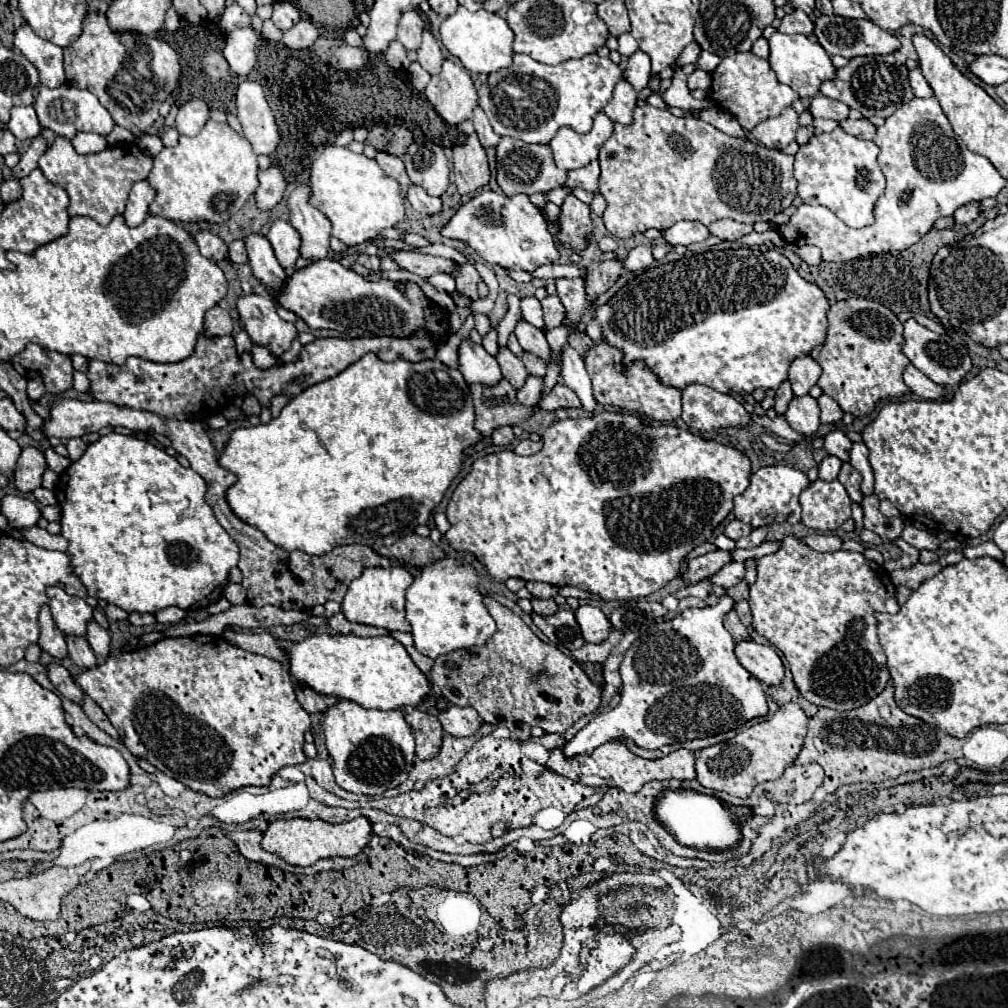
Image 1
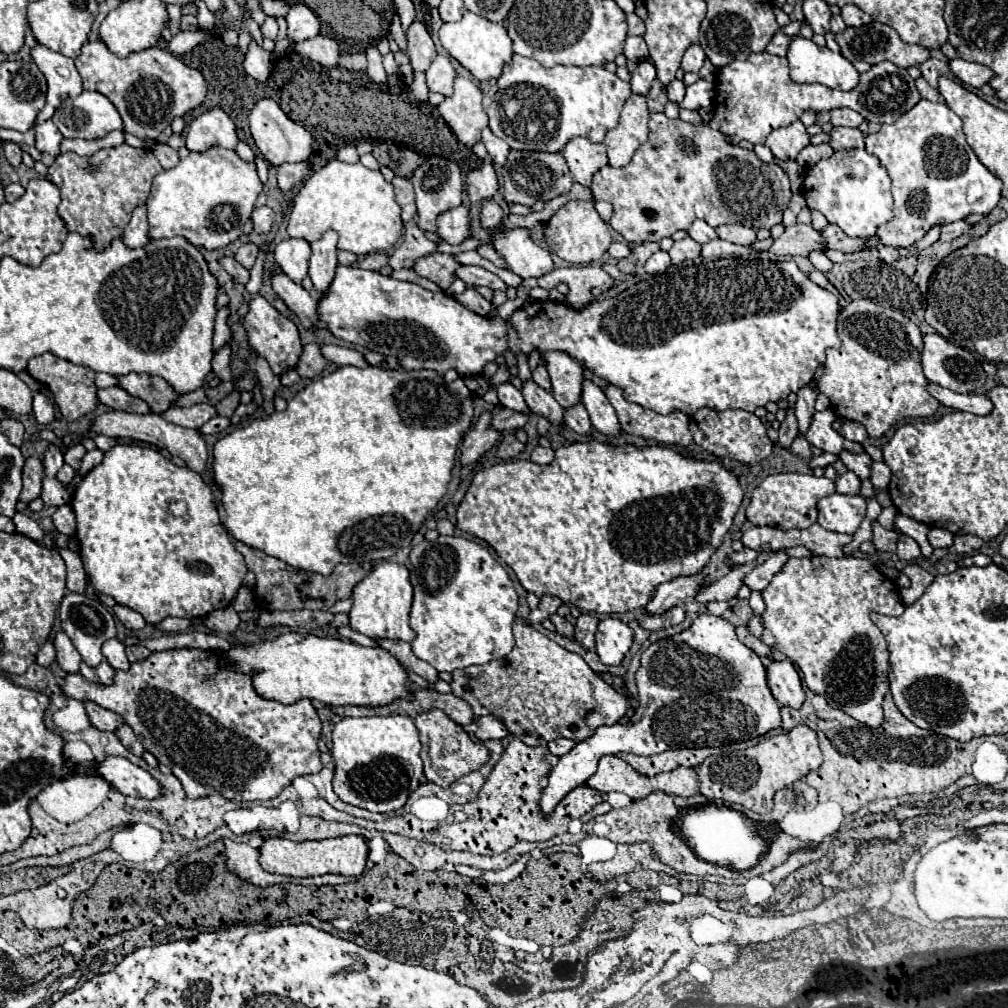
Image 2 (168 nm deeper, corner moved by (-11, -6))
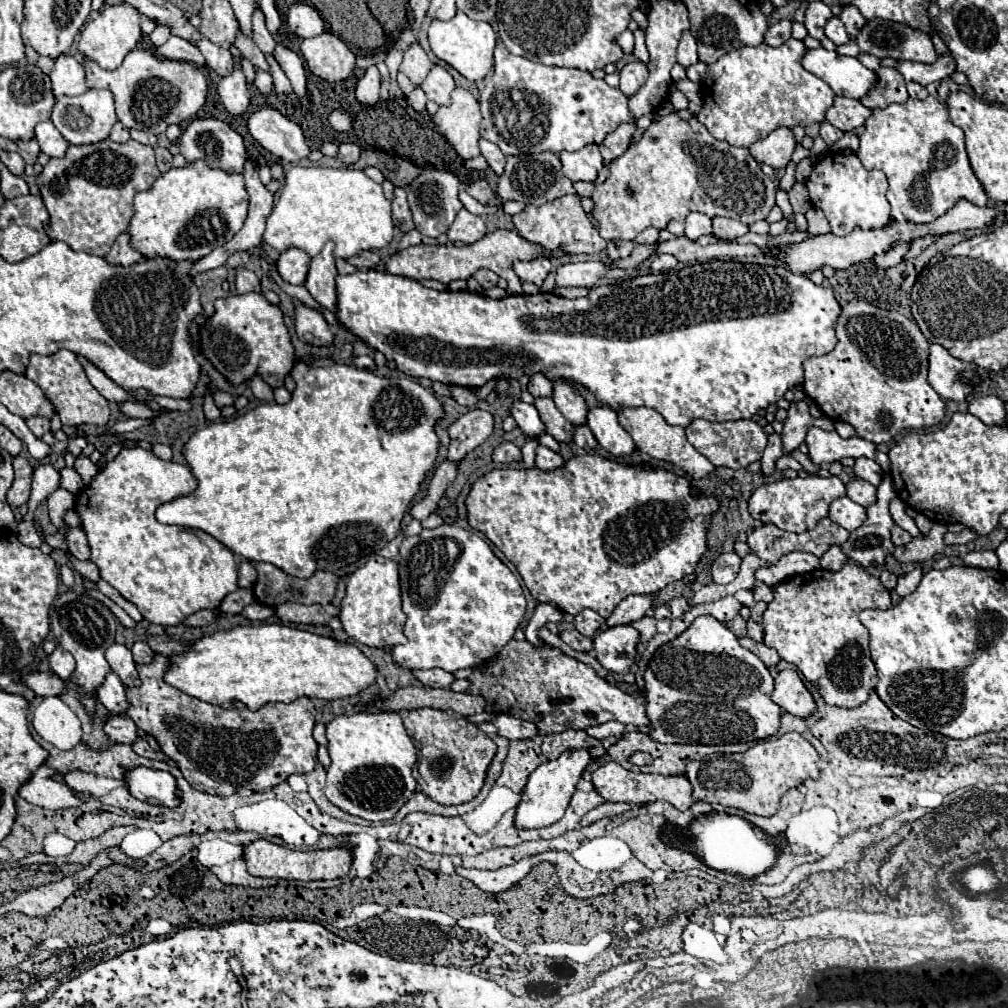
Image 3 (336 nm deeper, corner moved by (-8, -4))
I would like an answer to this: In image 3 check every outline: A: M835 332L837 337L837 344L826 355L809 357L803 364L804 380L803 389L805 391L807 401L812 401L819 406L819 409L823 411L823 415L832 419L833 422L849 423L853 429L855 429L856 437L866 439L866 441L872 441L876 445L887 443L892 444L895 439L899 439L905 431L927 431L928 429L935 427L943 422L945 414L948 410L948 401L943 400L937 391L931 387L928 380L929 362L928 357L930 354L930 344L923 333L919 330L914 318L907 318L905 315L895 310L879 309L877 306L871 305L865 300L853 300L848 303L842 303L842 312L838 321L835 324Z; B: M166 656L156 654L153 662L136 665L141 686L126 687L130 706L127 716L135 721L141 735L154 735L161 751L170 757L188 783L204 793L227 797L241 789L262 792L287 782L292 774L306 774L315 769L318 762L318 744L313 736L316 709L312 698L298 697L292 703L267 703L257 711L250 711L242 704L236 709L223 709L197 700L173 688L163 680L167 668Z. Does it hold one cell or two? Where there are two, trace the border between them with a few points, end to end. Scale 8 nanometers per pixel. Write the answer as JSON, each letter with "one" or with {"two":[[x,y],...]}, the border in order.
{"A":"one","B":"one"}

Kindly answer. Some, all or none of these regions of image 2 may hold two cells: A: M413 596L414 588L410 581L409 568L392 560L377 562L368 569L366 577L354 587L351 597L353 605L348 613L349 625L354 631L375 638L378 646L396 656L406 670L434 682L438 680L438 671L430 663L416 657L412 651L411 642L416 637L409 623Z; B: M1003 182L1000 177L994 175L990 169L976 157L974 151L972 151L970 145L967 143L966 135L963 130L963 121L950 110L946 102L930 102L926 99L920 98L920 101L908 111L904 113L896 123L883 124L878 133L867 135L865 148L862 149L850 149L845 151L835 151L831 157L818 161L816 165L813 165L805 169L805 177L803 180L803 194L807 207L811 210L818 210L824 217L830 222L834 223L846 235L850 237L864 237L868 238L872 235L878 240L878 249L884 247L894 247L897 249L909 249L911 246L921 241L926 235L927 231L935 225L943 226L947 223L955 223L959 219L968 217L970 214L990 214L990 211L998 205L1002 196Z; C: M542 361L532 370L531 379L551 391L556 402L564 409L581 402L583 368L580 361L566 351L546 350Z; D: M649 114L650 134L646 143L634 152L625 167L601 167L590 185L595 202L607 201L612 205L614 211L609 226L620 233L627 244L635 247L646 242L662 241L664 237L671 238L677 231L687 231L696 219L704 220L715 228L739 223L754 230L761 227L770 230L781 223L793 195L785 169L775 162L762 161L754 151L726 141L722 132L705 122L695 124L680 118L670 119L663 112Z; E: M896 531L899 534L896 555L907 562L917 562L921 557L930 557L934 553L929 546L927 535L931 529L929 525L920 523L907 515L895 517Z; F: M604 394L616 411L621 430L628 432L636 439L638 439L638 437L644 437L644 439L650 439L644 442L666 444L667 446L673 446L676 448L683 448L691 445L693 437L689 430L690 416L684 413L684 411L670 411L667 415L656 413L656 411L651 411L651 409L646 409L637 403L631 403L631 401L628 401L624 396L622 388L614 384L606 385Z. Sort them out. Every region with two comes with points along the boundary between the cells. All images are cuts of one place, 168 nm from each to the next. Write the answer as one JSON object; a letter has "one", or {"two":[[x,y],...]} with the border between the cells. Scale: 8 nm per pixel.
{"A":{"two":[[375,638],[397,638],[410,643]]},"B":{"two":[[865,147],[879,160],[891,182],[892,216],[875,231],[874,235]]},"C":{"two":[[543,361],[549,374],[551,390]]},"D":"one","E":{"two":[[898,533],[901,531],[907,534],[919,546],[923,555]]},"F":"one"}

